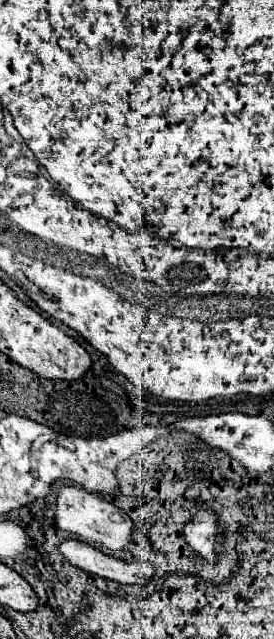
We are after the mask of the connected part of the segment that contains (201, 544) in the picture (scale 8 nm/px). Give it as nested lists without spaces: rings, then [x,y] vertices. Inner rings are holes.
[[[200,508],[194,520],[184,530],[186,542],[192,546],[194,552],[204,556],[208,562],[214,562],[214,538],[216,538],[216,516],[210,510]]]

